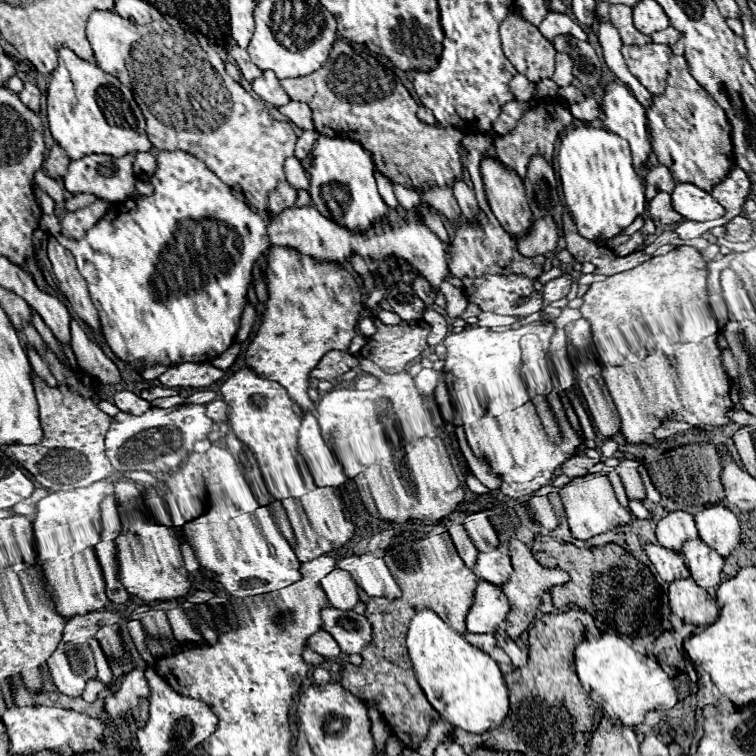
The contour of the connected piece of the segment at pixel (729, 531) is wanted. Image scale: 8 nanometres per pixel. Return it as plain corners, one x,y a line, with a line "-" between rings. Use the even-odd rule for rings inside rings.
708,506
696,516
696,528
700,540
714,548
722,558
726,558
740,542
740,524
738,518
724,506

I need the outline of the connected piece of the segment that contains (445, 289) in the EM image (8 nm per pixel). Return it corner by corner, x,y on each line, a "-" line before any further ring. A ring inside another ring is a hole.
444,280
442,284
440,284
440,292
446,296
446,314
450,316
450,318
458,318
458,316
462,316
462,312
466,310
466,306
468,306
468,300
466,300
466,296
464,296
464,292
460,290
460,288
454,288
448,280

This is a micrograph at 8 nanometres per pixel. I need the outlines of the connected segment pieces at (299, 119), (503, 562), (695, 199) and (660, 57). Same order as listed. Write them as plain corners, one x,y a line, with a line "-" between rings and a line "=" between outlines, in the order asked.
290,102
290,104
282,106
280,112
284,116
288,116
288,120
292,124
296,124
300,130
316,130
314,128
314,120
312,120
312,110
310,110
308,104
304,104
304,102
=
494,548
488,552
480,552
476,566
474,566
474,574
478,578
484,578
492,584
502,586
510,574
512,574
512,564
510,564
510,556
502,554
502,550
=
676,184
672,204
686,220
714,220
724,216
722,204
694,184
=
664,44
646,46
622,46
622,56
628,70
650,90
650,94
660,96
666,90
668,58
670,48

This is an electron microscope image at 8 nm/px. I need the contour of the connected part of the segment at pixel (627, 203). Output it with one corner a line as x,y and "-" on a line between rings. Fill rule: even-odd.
578,126
562,136
558,174
566,208
578,234
592,242
606,242
630,226
646,210
644,182
632,168
630,146
624,138
594,126

